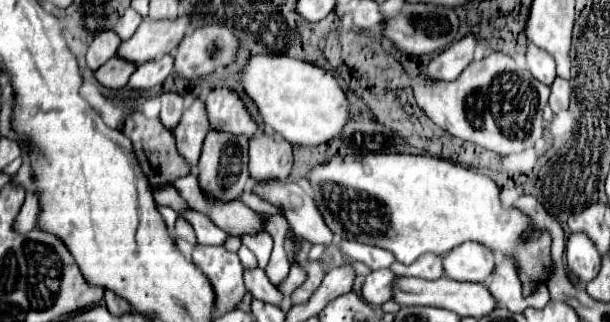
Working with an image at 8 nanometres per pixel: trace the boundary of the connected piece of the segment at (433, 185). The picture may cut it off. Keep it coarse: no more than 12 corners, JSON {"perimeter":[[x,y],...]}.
{"perimeter":[[411,153],[335,155],[307,175],[337,239],[409,265],[465,241],[547,281],[549,235],[499,187]]}

